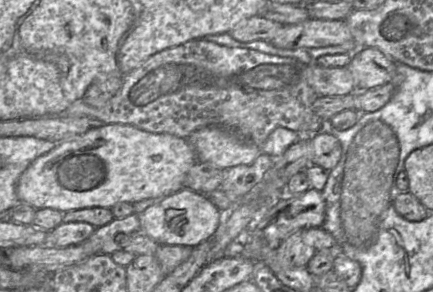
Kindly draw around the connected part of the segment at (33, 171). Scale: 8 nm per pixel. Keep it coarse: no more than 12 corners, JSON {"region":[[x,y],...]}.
{"region":[[105,124],[36,158],[20,201],[62,213],[164,198],[187,138]]}

